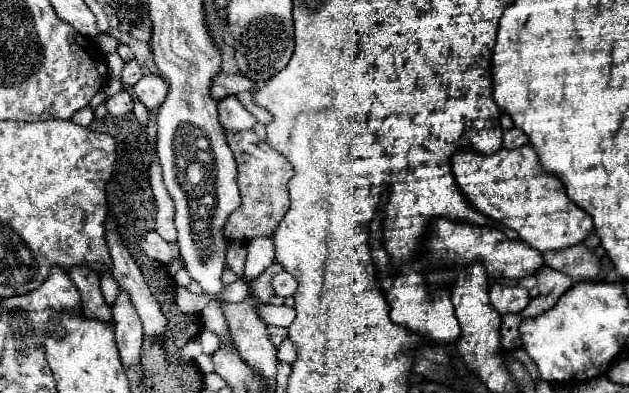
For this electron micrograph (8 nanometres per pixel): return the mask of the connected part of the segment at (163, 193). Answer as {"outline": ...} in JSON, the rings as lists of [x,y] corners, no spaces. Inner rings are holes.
{"outline":[[[156,155],[152,157],[152,167],[150,167],[150,185],[152,185],[152,193],[158,205],[158,215],[156,215],[156,233],[168,241],[174,243],[176,241],[176,229],[174,229],[174,205],[172,199],[162,183],[162,175],[160,175],[160,165]]]}

